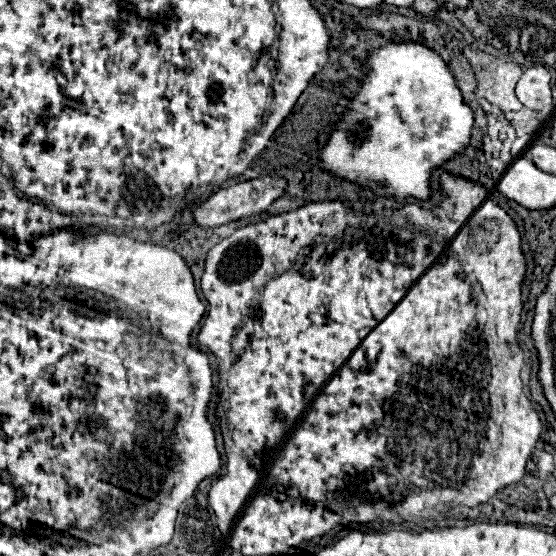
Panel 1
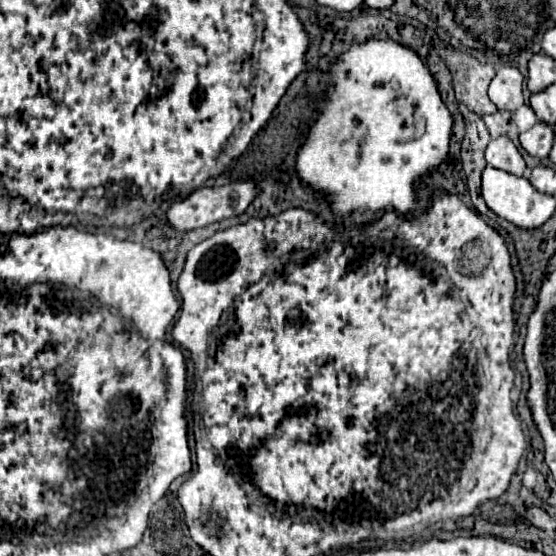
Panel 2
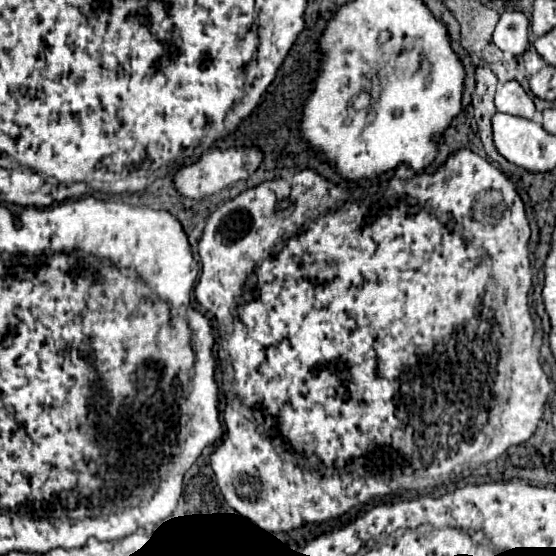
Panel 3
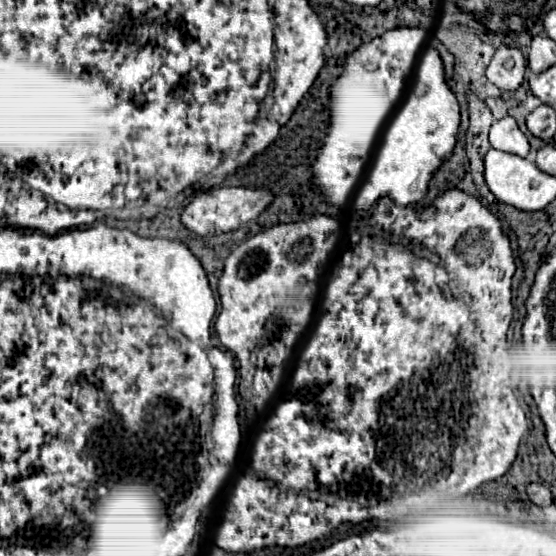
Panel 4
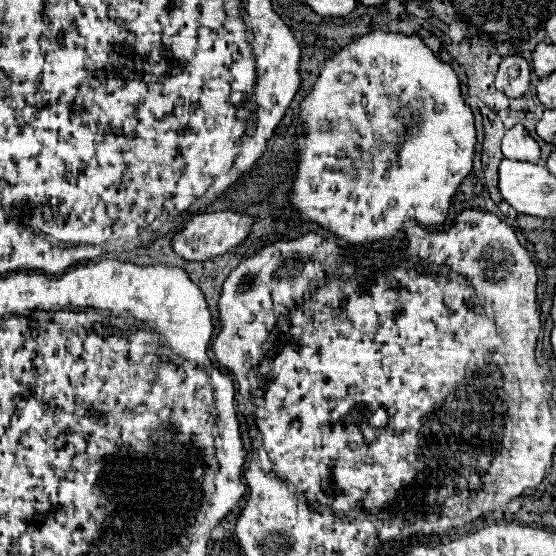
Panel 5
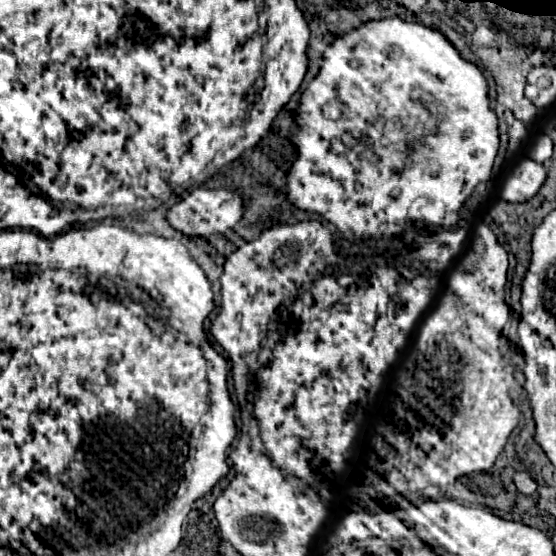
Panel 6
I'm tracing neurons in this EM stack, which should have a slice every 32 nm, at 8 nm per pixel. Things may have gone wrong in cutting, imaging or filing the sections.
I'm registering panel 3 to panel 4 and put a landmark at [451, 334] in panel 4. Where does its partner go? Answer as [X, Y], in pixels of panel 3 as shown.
[470, 300]

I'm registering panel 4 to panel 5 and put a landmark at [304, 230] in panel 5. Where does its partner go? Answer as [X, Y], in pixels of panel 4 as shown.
[315, 216]

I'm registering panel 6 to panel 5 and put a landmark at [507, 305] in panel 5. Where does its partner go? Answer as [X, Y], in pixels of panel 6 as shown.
[477, 288]

